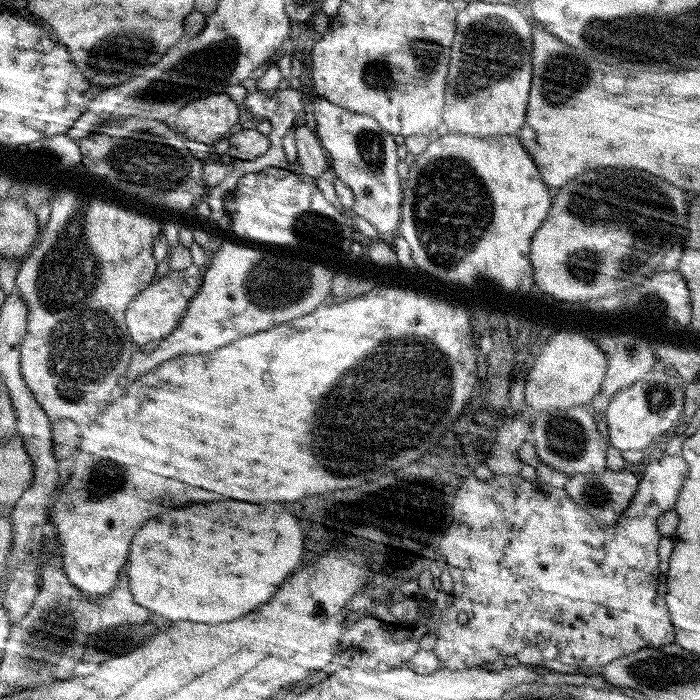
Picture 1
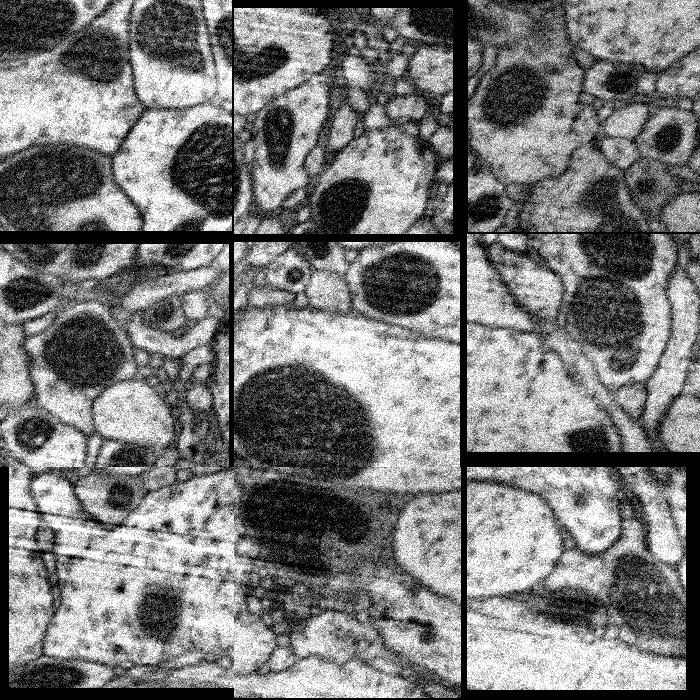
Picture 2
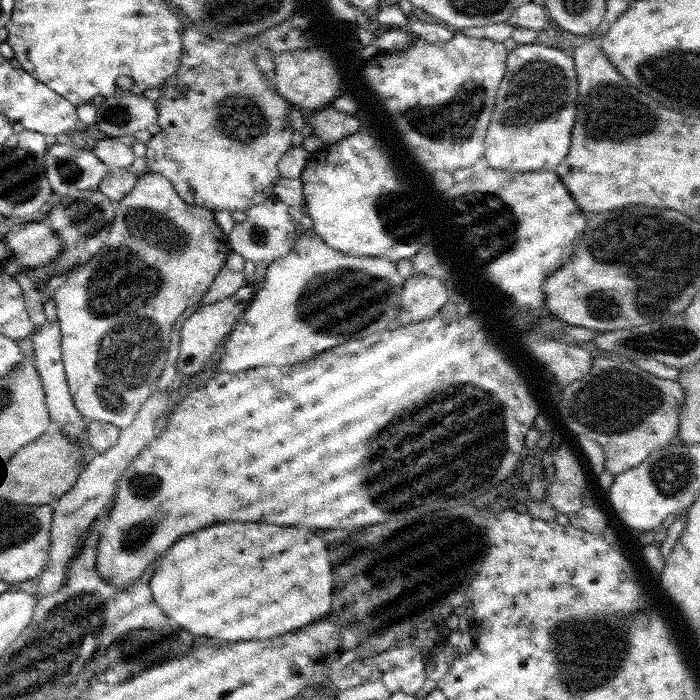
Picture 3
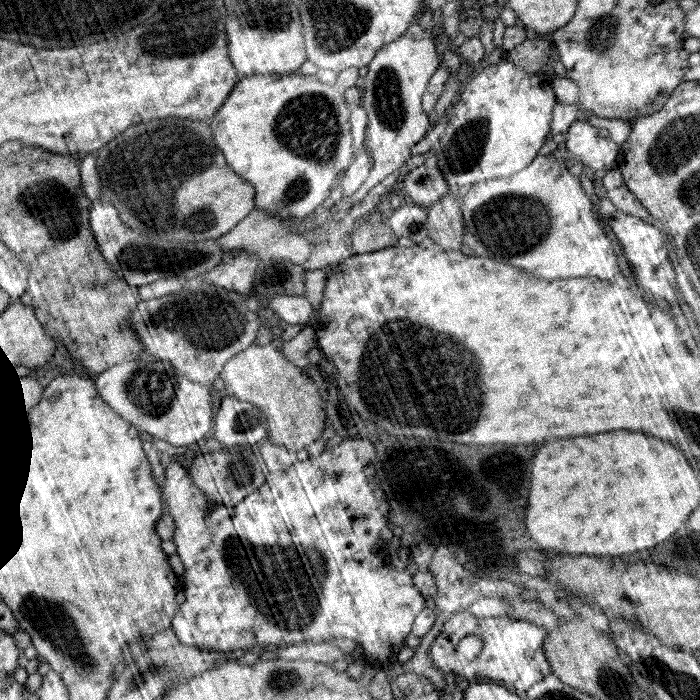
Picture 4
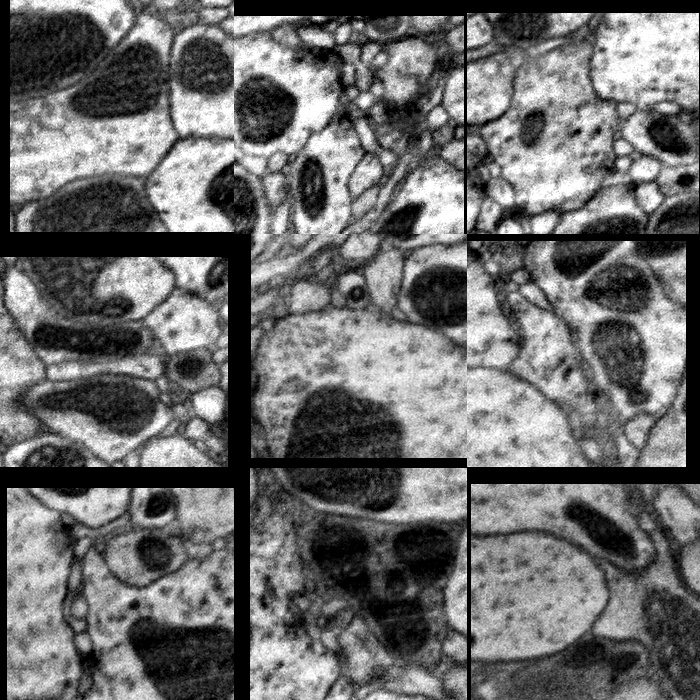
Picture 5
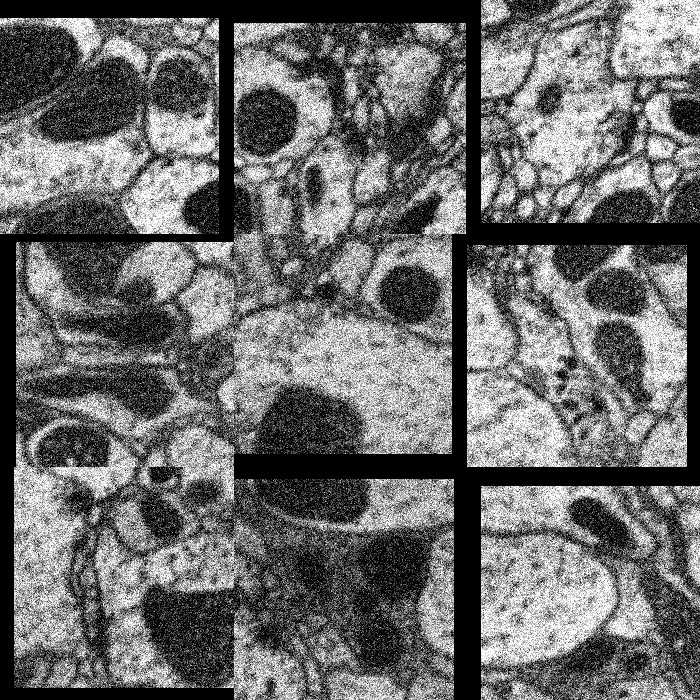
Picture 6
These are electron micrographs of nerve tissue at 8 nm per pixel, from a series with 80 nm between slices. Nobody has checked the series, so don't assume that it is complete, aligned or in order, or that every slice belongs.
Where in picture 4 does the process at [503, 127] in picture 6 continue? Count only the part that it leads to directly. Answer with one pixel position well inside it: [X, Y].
[533, 55]

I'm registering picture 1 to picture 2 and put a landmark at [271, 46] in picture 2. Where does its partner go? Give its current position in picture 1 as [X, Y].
[376, 67]

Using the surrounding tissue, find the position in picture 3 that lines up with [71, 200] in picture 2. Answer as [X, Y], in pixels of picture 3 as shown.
[626, 264]

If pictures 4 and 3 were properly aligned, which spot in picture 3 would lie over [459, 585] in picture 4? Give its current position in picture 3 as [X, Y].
[400, 667]

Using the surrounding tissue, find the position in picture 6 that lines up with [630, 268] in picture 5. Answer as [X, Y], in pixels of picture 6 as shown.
[631, 271]

